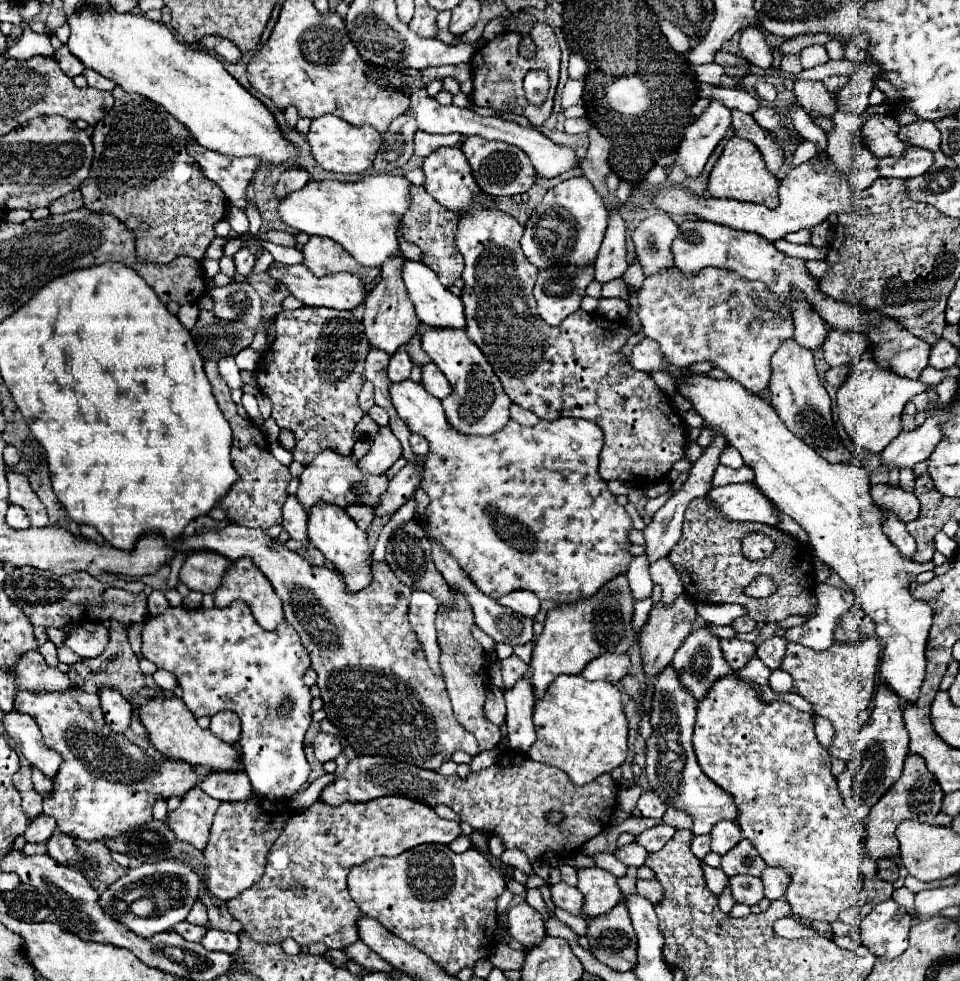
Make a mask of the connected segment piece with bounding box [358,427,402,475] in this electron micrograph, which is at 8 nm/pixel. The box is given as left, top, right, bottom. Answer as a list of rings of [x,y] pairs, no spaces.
[[[380,427],[372,443],[372,449],[368,451],[368,455],[360,459],[358,465],[362,471],[380,475],[380,473],[386,473],[394,465],[394,461],[400,459],[400,455],[402,455],[402,445],[398,437],[392,433],[390,427]]]

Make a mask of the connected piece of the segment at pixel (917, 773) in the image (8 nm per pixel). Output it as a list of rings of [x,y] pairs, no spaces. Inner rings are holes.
[[[908,755],[908,761],[904,763],[904,775],[884,797],[880,797],[878,805],[870,809],[866,819],[866,847],[870,859],[878,861],[880,857],[896,857],[898,855],[898,839],[894,835],[896,825],[902,819],[916,819],[922,823],[934,823],[936,813],[940,811],[940,799],[944,799],[944,793],[940,791],[940,785],[932,773],[928,773],[928,767],[920,755]],[[900,785],[902,787],[896,787]],[[896,789],[896,791],[894,791]]]

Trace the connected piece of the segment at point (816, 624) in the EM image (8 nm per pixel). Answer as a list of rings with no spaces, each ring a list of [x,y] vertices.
[[[825,583],[818,584],[814,593],[817,598],[814,617],[800,627],[788,629],[786,639],[820,651],[834,643],[836,625],[840,625],[840,617],[854,605],[855,595]]]

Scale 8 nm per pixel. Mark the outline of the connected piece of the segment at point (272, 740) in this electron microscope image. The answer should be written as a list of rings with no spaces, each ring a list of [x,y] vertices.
[[[234,601],[224,609],[186,609],[168,607],[162,615],[152,617],[142,631],[142,655],[156,667],[172,671],[184,691],[182,701],[196,715],[214,715],[220,709],[238,713],[242,721],[242,765],[254,791],[268,801],[288,801],[298,793],[308,775],[310,765],[304,755],[304,733],[310,725],[310,689],[304,685],[304,671],[310,667],[310,657],[300,643],[300,637],[286,621],[276,631],[266,631],[252,617],[244,601]]]

